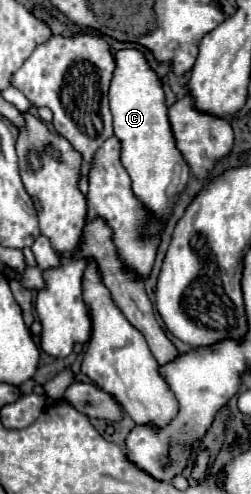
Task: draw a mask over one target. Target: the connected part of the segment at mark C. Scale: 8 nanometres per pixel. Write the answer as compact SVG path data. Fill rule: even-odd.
M136 48L116 54L116 70L110 84L110 110L114 116L114 134L122 142L122 164L132 178L134 194L156 218L168 218L174 198L178 198L188 182L190 168L172 136L162 82Z

